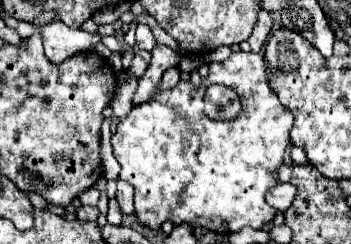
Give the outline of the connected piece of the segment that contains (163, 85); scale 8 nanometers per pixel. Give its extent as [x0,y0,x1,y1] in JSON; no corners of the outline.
[156,68,181,92]

